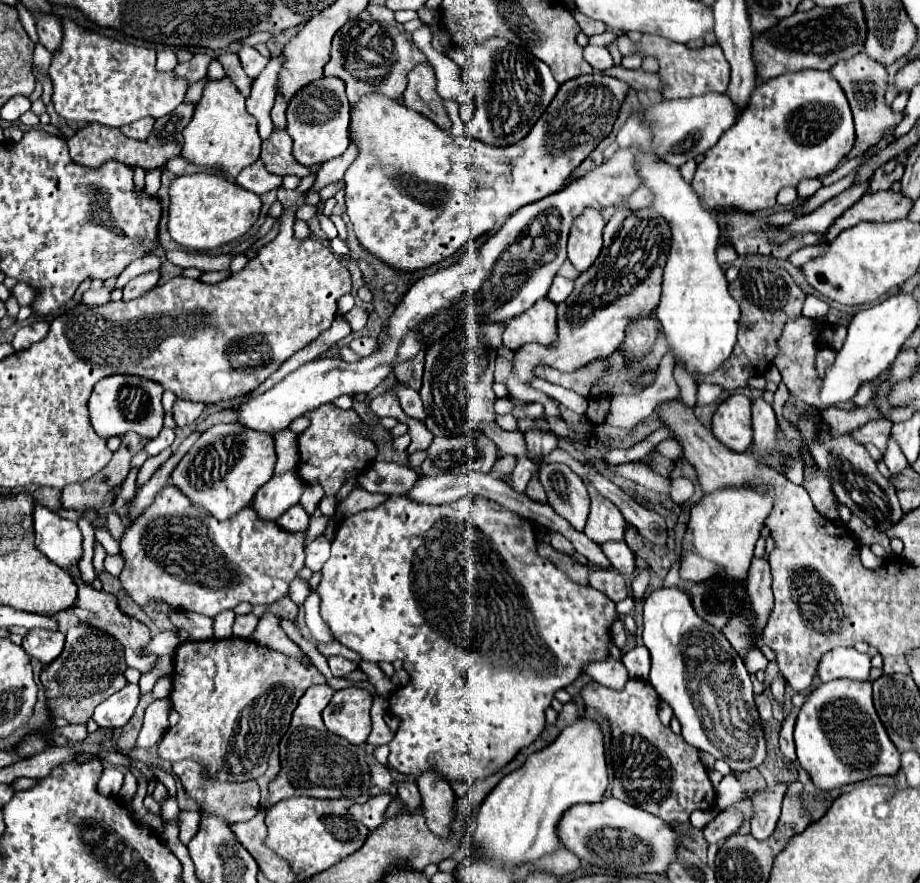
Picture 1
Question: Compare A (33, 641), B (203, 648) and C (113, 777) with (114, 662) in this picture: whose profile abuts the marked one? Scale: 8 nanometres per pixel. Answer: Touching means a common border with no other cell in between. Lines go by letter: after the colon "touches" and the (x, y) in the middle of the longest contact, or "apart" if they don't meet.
A: touches (59, 653)
B: apart
C: apart

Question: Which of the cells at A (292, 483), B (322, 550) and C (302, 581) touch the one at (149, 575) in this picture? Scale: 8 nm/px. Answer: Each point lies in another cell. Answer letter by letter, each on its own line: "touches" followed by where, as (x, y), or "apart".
A: touches (259, 515)
B: touches (305, 554)
C: touches (293, 579)

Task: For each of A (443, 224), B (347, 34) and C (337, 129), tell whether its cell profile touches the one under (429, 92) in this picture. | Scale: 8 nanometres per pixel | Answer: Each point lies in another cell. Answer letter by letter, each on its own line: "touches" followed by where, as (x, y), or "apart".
A: touches (423, 115)
B: touches (407, 77)
C: apart

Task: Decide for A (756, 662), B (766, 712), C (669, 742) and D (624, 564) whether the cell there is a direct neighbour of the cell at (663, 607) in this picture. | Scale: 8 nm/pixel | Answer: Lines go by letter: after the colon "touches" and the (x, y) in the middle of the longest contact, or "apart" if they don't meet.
A: touches (745, 667)
B: touches (757, 711)
C: touches (689, 743)
D: apart

